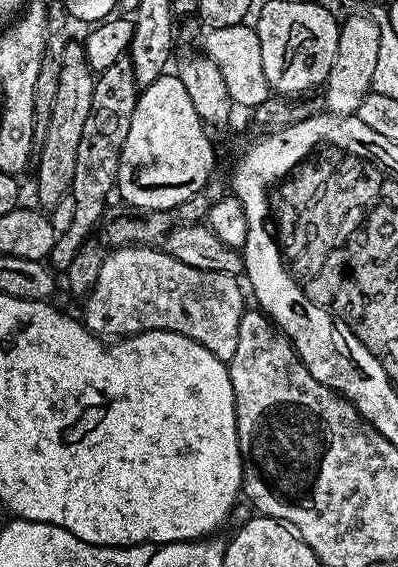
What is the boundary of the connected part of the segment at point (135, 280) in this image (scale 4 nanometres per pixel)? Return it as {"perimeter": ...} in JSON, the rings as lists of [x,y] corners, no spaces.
{"perimeter":[[[155,246],[116,247],[106,253],[96,284],[85,297],[81,319],[100,338],[126,338],[151,328],[176,332],[229,362],[237,351],[237,330],[245,311],[245,288],[239,283],[229,274],[185,266]]]}

